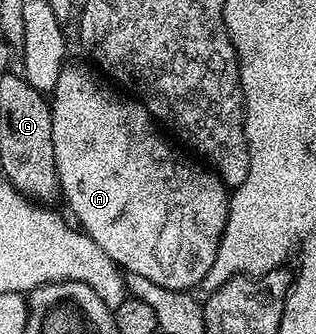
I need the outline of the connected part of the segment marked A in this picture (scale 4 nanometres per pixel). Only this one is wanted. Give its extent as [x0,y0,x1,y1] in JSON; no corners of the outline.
[51,64,230,291]

